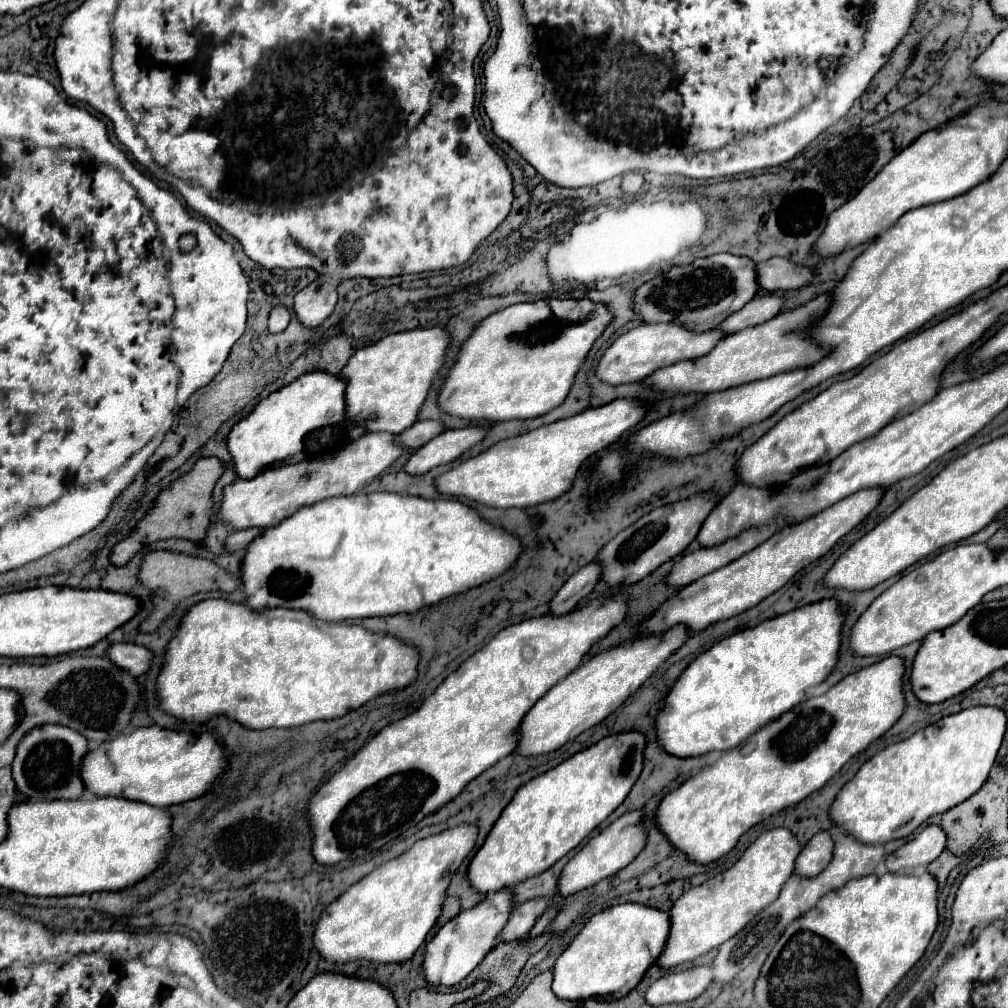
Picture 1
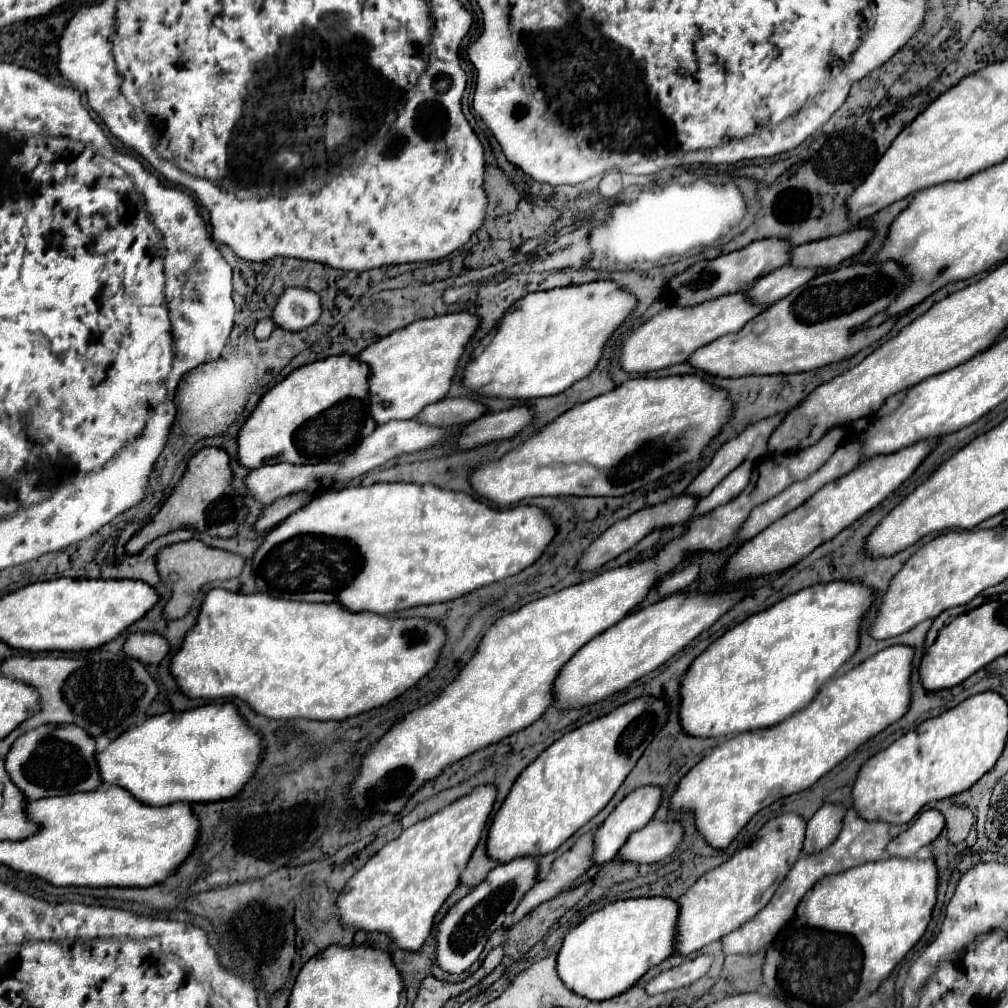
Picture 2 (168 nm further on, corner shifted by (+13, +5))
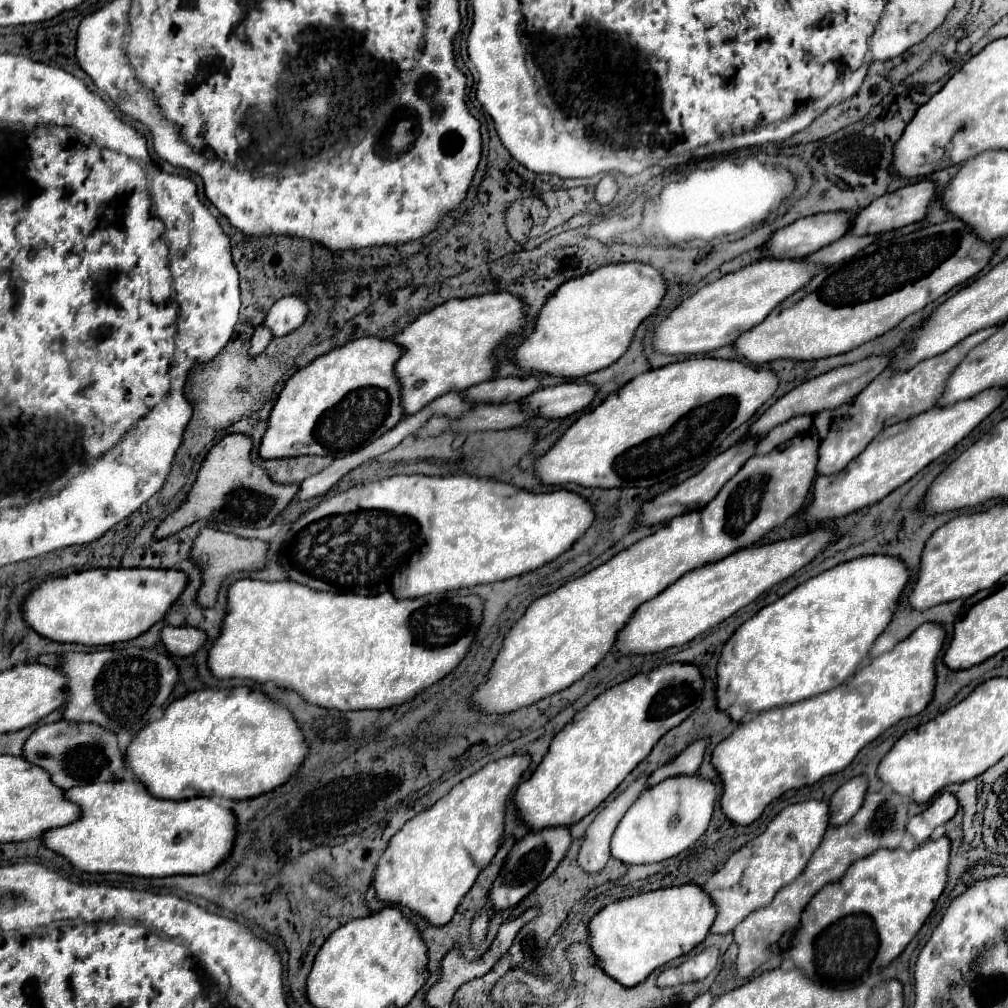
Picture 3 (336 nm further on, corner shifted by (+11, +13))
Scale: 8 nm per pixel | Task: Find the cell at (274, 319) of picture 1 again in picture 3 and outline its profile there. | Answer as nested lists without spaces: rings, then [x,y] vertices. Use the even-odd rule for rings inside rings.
[[[258,326],[254,336],[252,336],[252,342],[250,342],[250,354],[252,356],[262,354],[268,348],[270,340],[272,340],[272,332],[268,328],[264,328],[264,326]]]

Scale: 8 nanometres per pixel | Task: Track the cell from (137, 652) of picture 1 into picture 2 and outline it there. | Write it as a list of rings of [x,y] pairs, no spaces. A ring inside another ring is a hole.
[[[136,632],[136,634],[128,634],[122,652],[126,656],[130,656],[130,658],[138,658],[142,664],[158,664],[168,654],[168,642],[162,636],[158,636],[158,634],[142,634],[142,632]]]

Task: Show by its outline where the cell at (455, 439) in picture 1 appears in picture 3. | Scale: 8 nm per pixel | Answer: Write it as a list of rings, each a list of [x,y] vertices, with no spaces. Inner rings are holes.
[[[564,382],[558,386],[542,388],[528,398],[524,398],[524,406],[536,416],[544,418],[564,418],[578,410],[584,410],[592,404],[598,388],[588,382]]]

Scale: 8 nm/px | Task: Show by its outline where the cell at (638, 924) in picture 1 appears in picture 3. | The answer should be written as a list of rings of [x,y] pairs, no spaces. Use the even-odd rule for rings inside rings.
[[[696,884],[662,888],[608,904],[590,922],[590,946],[608,976],[624,986],[636,986],[666,962],[688,954],[710,932],[716,906]]]

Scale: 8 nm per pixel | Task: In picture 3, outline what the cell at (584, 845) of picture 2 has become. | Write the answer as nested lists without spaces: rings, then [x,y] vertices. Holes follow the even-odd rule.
[[[648,776],[634,780],[622,794],[618,794],[608,806],[594,818],[588,826],[584,844],[578,854],[578,864],[584,872],[600,872],[610,858],[610,838],[622,820],[622,814],[632,806],[632,802],[644,792]]]

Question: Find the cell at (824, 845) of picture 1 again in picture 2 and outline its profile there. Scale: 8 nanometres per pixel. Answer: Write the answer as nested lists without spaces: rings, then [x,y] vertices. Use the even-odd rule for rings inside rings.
[[[826,804],[822,806],[806,826],[806,838],[804,838],[804,854],[816,854],[822,852],[834,838],[838,836],[842,828],[842,816],[844,810],[836,804]]]

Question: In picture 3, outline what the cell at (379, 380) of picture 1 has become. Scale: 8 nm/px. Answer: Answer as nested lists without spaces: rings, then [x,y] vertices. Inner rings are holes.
[[[488,292],[482,296],[462,298],[462,300],[448,300],[434,310],[422,314],[410,326],[406,326],[400,334],[392,340],[404,348],[404,356],[396,364],[396,376],[402,384],[402,404],[406,414],[416,414],[424,406],[428,406],[434,398],[450,392],[450,390],[466,390],[480,382],[492,380],[496,374],[496,358],[494,352],[498,344],[506,336],[520,336],[526,326],[526,312],[528,306],[524,300],[516,298],[510,292]]]

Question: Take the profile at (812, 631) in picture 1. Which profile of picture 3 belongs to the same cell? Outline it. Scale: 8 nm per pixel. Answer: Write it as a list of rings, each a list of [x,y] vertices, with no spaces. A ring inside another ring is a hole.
[[[860,556],[806,580],[784,598],[764,606],[734,632],[720,654],[718,708],[738,722],[748,712],[800,702],[848,682],[852,672],[870,658],[874,640],[896,614],[908,580],[908,566],[900,558]]]

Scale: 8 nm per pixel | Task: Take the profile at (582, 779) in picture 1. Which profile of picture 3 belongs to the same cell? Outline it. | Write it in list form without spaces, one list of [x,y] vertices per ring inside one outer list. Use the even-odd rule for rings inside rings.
[[[672,662],[636,674],[596,696],[558,732],[536,772],[518,786],[520,818],[532,830],[572,826],[582,820],[616,790],[666,732],[700,706],[702,690],[704,678],[696,664]]]

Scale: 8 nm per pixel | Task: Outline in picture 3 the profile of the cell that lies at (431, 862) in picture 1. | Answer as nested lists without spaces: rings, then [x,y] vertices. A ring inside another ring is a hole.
[[[514,754],[490,762],[456,784],[432,808],[408,820],[402,830],[392,836],[378,862],[374,874],[378,898],[408,906],[436,926],[450,922],[458,904],[474,886],[478,874],[496,856],[504,836],[510,796],[528,766],[530,754]]]

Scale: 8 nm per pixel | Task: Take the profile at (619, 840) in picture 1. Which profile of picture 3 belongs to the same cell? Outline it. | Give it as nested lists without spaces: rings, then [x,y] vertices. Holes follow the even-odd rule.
[[[700,738],[696,742],[692,742],[684,752],[680,752],[672,762],[660,766],[648,780],[648,786],[654,786],[670,776],[680,776],[680,774],[694,774],[700,766],[700,762],[704,760],[704,752],[708,748],[708,738]]]

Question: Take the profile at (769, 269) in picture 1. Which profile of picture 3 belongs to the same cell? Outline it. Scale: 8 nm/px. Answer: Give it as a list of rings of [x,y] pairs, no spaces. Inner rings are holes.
[[[920,180],[916,184],[898,188],[896,192],[884,194],[880,198],[876,198],[868,208],[864,208],[862,212],[858,212],[858,216],[854,220],[852,234],[856,234],[856,236],[878,234],[878,232],[888,232],[888,230],[896,230],[896,228],[902,228],[906,224],[918,222],[918,220],[922,220],[926,216],[928,206],[932,204],[934,196],[936,196],[936,184],[934,184],[934,180]]]

